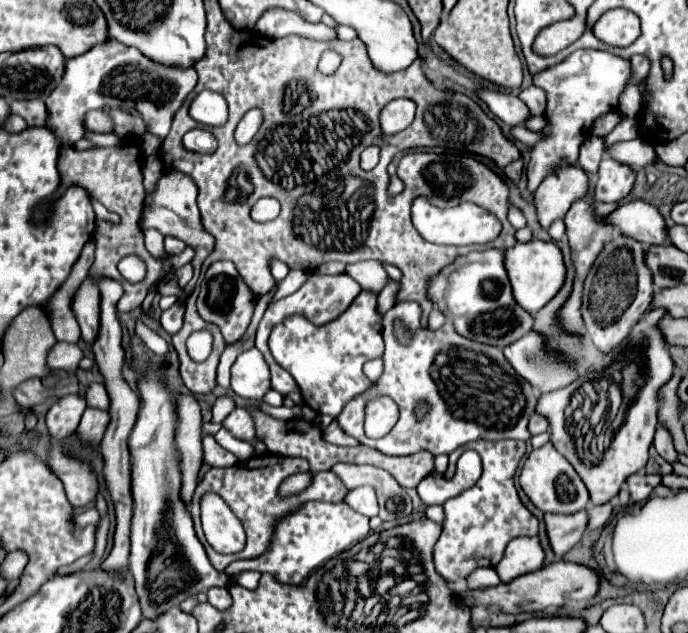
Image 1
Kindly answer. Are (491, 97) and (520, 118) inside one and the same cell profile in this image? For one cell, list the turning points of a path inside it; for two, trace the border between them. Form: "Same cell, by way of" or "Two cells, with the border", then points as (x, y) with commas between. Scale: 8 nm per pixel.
Same cell, by way of (506, 113)

